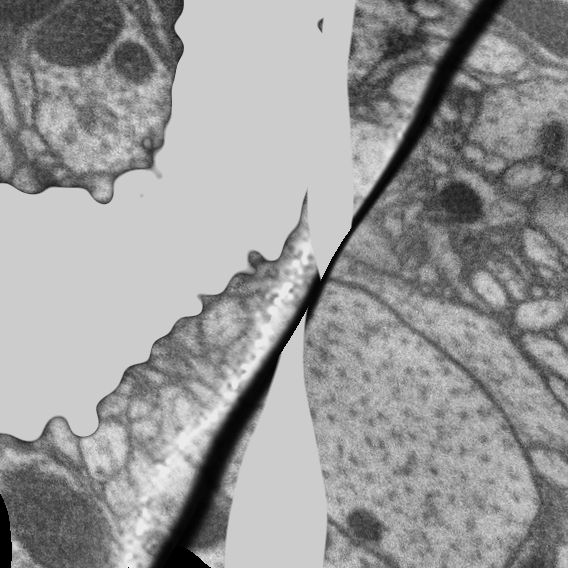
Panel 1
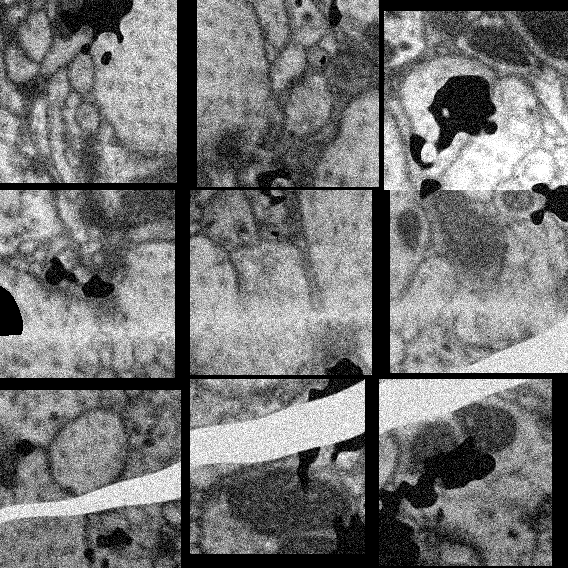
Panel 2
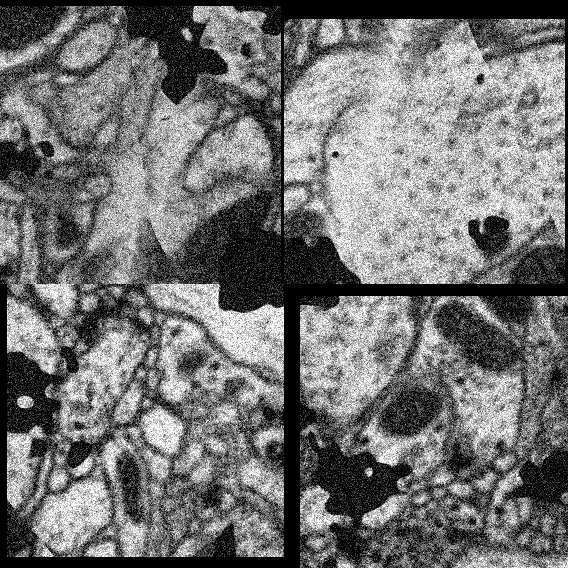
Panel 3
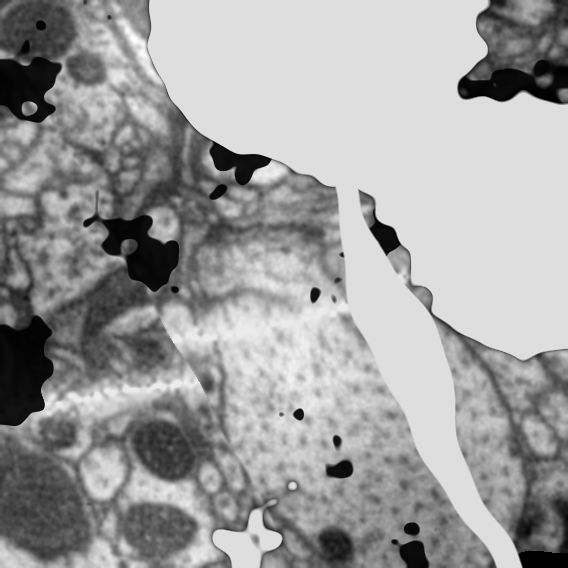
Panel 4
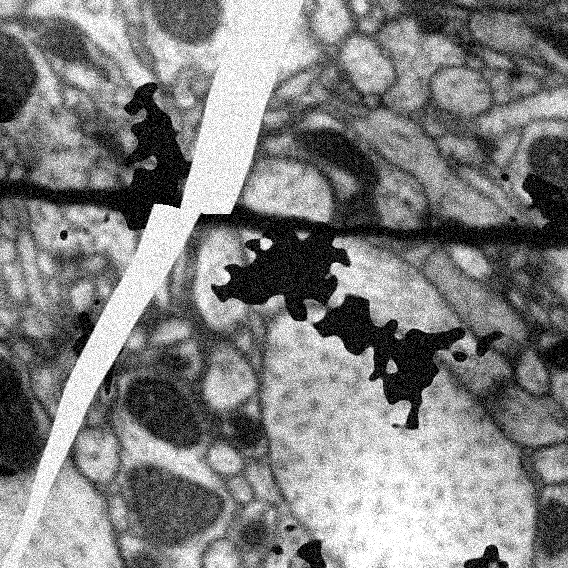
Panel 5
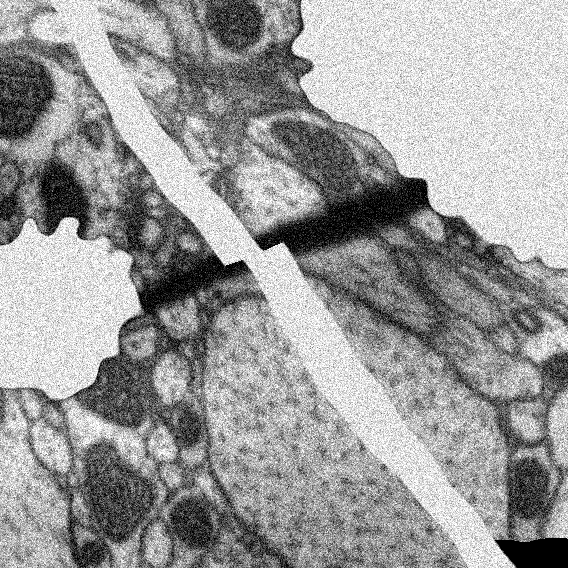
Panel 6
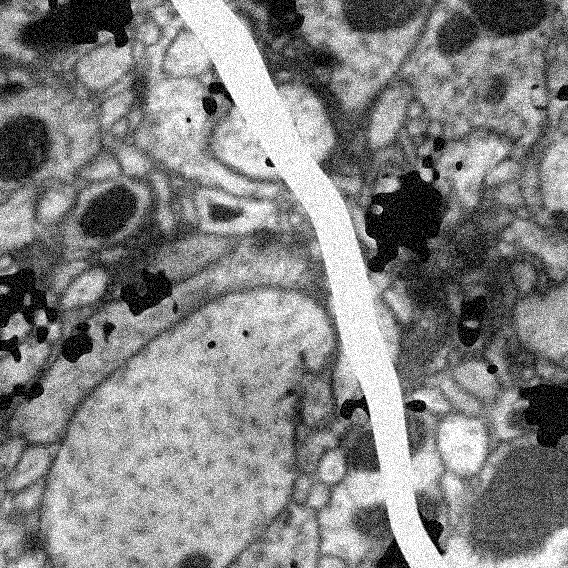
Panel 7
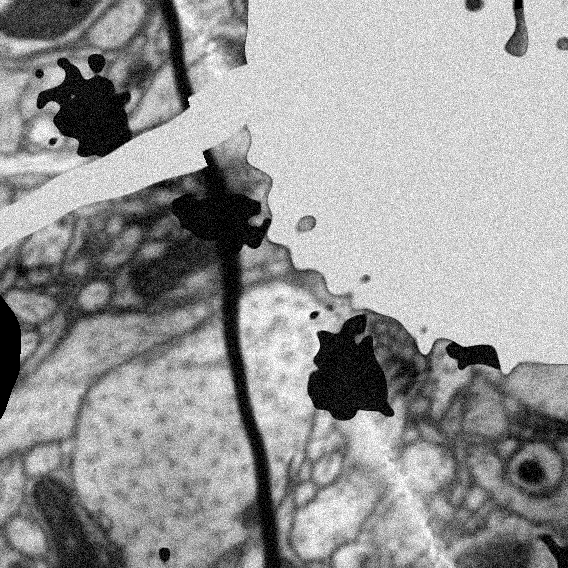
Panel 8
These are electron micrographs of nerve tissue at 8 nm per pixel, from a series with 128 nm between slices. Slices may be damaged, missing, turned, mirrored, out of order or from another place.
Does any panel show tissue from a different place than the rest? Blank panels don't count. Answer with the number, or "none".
2

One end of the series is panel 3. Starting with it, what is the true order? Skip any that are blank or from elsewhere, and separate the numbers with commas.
3, 8, 1, 7, 4, 5, 6

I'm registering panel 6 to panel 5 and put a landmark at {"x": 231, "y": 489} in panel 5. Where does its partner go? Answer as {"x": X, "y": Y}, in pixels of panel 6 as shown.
{"x": 172, "y": 473}

